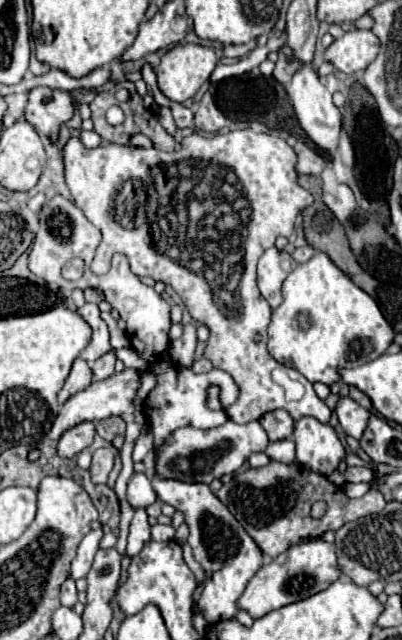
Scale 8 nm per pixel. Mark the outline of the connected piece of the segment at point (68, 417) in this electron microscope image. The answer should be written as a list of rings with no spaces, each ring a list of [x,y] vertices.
[[[124,369],[120,373],[114,373],[112,377],[108,379],[102,379],[102,381],[94,381],[90,387],[78,391],[76,395],[72,395],[66,403],[64,403],[64,409],[58,413],[54,425],[52,425],[52,431],[50,431],[50,437],[60,437],[66,429],[82,423],[82,421],[100,421],[100,419],[106,419],[110,415],[116,415],[120,419],[126,421],[126,433],[140,433],[144,421],[142,421],[142,407],[138,407],[134,403],[134,397],[136,397],[136,391],[140,389],[140,371],[138,369]]]

